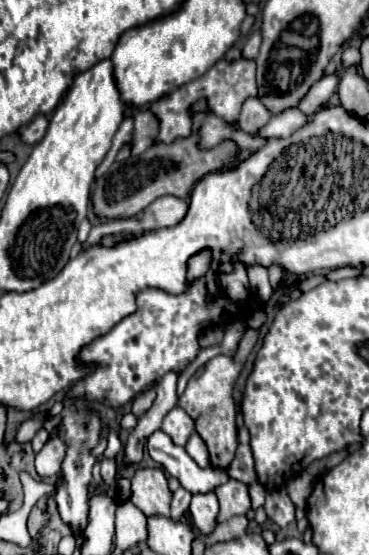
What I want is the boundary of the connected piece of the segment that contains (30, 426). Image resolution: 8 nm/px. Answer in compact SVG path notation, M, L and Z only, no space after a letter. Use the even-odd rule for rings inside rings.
M44 415L44 417L40 417L40 419L28 419L28 421L24 421L24 423L22 423L22 427L18 429L16 439L18 439L18 441L22 441L22 443L30 441L30 439L36 435L36 431L38 431L38 429L42 429L42 425L44 425L44 421L46 421L48 417L50 417L50 415Z

